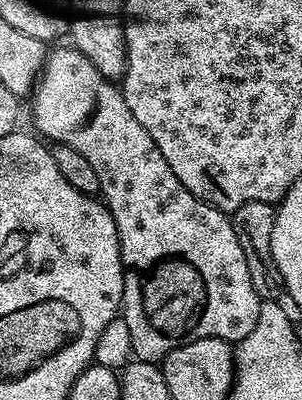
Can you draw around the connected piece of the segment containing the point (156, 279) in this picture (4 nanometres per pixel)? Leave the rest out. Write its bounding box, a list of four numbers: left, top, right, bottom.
[30,45,261,363]

